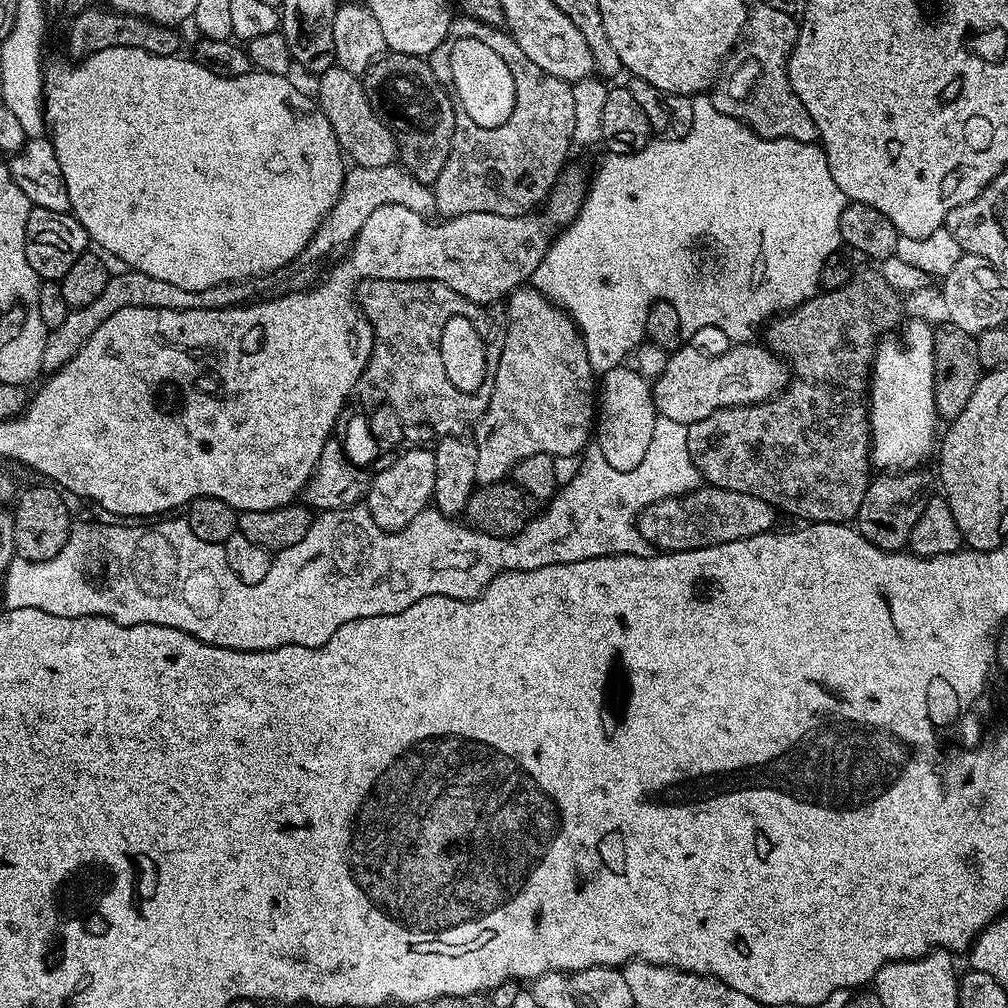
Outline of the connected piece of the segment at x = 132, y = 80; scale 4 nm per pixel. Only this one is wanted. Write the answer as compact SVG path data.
M111 48L110 50L102 50L101 52L95 52L89 56L85 56L79 62L68 62L72 64L52 64L50 66L48 64L43 69L43 110L45 122L47 124L47 131L50 133L54 154L57 155L58 166L61 167L66 192L69 194L71 215L75 216L76 221L84 227L89 241L101 253L107 254L109 257L111 257L110 255L117 256L124 263L121 265L127 266L133 272L150 274L150 278L162 278L162 282L170 282L170 286L178 286L182 290L194 290L197 292L198 290L206 290L215 284L225 284L231 280L251 280L257 276L268 276L269 274L273 274L272 272L278 271L279 268L286 267L291 260L293 262L299 261L300 256L304 253L305 246L307 246L314 234L314 230L324 221L326 214L334 206L334 202L338 202L338 194L342 190L342 182L344 181L346 171L346 164L342 159L340 143L336 141L336 135L326 118L326 114L321 110L319 103L309 93L308 97L302 89L295 88L288 76L251 70L238 77L219 77L218 74L212 73L210 69L197 64L192 58L187 58L187 60L180 59L181 57L179 55L151 56L146 50L138 50L137 48Z

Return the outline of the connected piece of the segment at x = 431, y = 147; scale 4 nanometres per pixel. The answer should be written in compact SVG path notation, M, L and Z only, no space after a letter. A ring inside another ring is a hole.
M388 52L362 76L370 106L396 139L398 160L423 184L435 185L446 158L450 158L456 119L448 91L434 78L434 70L422 56Z

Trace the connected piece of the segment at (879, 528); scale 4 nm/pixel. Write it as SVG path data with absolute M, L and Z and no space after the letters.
M909 470L906 472L880 474L877 480L875 477L869 483L866 490L866 498L862 498L862 506L856 515L854 521L856 531L861 532L871 544L887 552L898 552L907 549L910 530L914 530L914 522L918 522L918 514L922 514L926 502L930 499L928 480L922 473L923 471L920 470Z

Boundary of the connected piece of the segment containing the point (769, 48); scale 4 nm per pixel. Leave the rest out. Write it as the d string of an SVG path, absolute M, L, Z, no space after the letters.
M766 2L753 3L748 9L746 35L739 47L723 61L710 89L714 110L742 121L759 136L771 140L794 138L807 144L817 143L814 118L806 114L806 106L798 102L788 81L788 55L792 53L799 33L800 25L793 13L774 10L774 6Z

